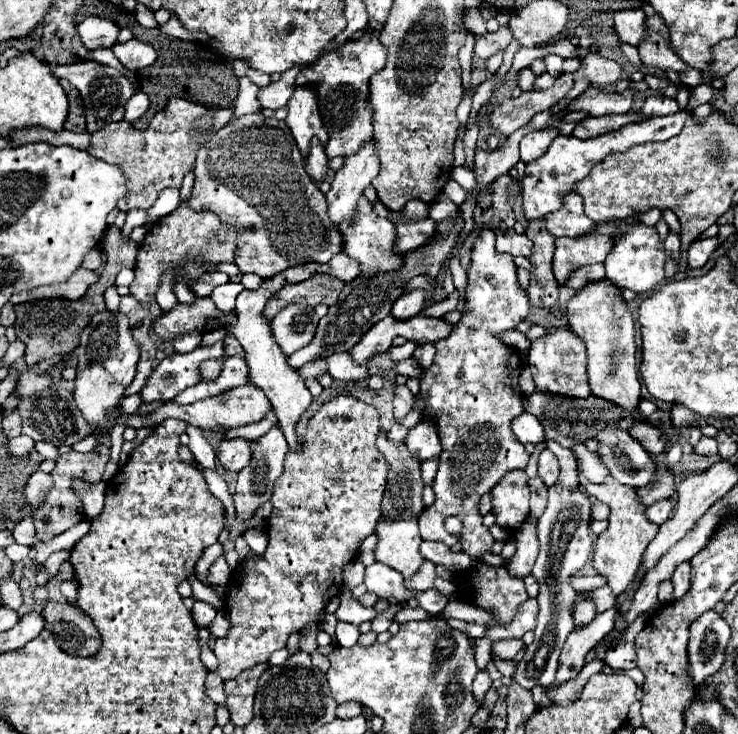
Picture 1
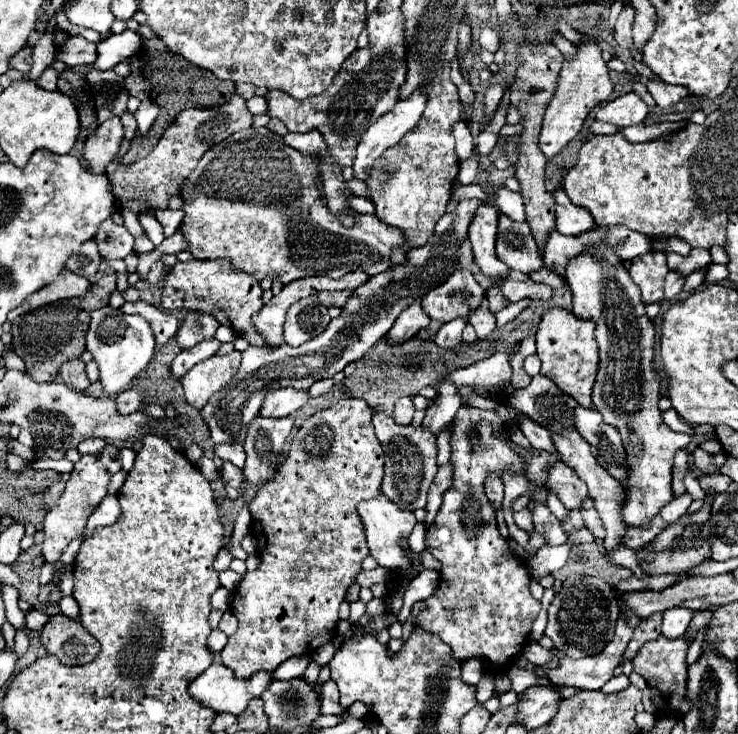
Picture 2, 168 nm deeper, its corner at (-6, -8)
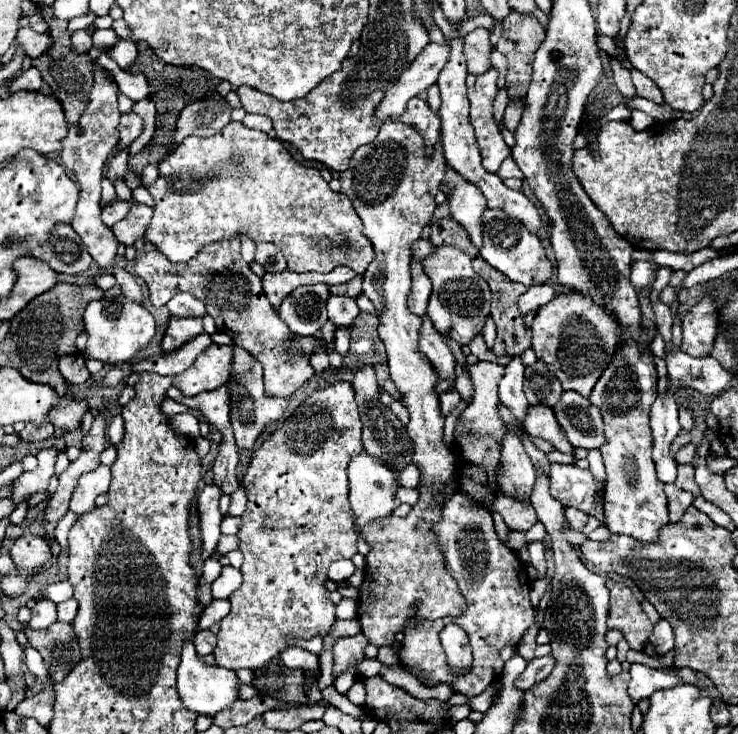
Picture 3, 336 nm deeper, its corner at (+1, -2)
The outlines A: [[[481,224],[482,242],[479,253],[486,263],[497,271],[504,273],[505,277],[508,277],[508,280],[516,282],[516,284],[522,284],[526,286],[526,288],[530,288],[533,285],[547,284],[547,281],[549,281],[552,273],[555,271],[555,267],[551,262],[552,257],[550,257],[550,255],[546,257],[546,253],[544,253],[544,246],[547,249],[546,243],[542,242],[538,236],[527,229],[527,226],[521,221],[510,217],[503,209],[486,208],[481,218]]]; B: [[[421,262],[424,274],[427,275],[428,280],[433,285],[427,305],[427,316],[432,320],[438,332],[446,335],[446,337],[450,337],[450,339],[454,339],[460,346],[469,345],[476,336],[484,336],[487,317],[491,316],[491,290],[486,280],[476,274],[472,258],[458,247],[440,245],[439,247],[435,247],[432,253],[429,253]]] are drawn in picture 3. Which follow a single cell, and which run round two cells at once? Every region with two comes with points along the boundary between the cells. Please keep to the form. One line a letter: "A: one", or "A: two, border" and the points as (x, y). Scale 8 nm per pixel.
A: one
B: one

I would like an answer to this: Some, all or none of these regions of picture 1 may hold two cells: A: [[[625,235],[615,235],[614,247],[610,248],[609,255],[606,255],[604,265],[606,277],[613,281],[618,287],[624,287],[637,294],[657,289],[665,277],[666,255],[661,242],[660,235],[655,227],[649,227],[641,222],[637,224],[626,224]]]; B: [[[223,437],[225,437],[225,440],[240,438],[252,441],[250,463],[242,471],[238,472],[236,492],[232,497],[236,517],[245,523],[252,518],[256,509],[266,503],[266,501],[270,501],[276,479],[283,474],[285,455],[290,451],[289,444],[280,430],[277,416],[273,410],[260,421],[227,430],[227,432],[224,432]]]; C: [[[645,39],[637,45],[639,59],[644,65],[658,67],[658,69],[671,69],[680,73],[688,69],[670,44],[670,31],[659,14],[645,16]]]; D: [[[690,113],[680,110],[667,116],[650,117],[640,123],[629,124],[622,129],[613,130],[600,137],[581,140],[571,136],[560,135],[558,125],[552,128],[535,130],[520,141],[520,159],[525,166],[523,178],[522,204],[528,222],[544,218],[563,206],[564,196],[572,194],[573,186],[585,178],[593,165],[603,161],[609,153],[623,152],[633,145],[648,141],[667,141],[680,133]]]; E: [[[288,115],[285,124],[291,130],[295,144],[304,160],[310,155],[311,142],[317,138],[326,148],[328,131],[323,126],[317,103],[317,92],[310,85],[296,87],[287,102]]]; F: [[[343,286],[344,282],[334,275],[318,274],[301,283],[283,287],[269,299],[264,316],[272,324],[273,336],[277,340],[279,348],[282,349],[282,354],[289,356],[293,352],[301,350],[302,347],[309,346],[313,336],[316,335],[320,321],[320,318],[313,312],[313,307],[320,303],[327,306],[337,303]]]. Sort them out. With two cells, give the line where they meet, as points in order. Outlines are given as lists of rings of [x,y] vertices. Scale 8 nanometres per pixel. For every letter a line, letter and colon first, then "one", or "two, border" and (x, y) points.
A: one
B: two, border (277, 424), (267, 432), (251, 440)
C: one
D: two, border (559, 133), (543, 154), (526, 163)
E: one
F: two, border (312, 307), (296, 303), (287, 305), (272, 318), (271, 322)

